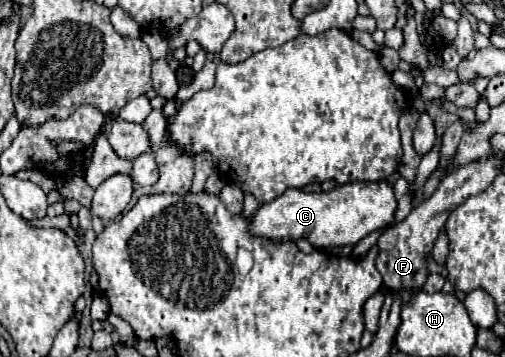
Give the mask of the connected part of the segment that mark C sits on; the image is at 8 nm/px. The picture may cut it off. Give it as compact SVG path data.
M348 182L330 192L308 194L298 188L288 188L280 198L262 204L250 222L254 236L270 240L298 240L306 238L316 250L330 250L336 246L356 246L364 236L384 230L394 224L396 214L394 186L380 182Z

